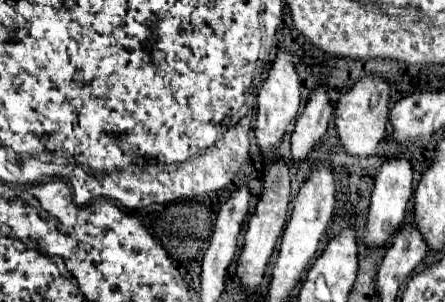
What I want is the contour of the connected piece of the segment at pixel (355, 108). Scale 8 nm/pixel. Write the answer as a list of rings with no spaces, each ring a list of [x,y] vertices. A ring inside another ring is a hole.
[[[363,76],[347,94],[343,94],[335,108],[335,130],[347,156],[357,160],[369,160],[377,154],[377,146],[383,140],[389,114],[389,84],[377,76]]]

